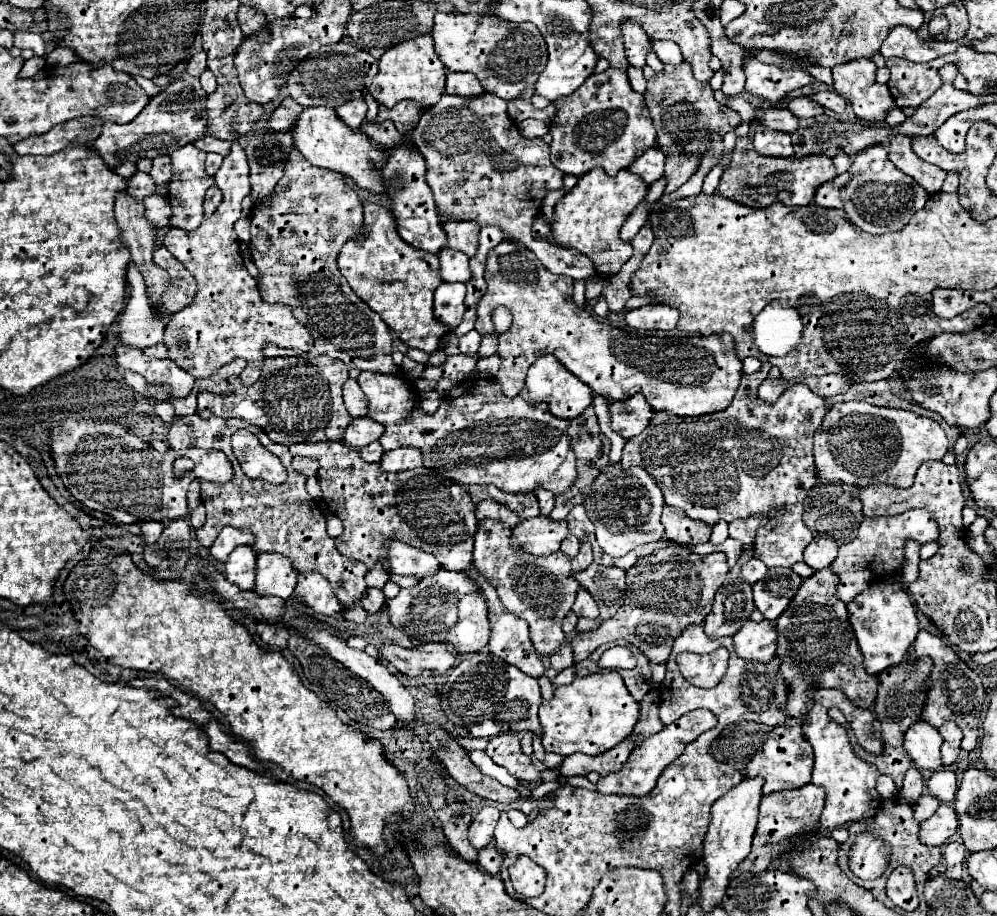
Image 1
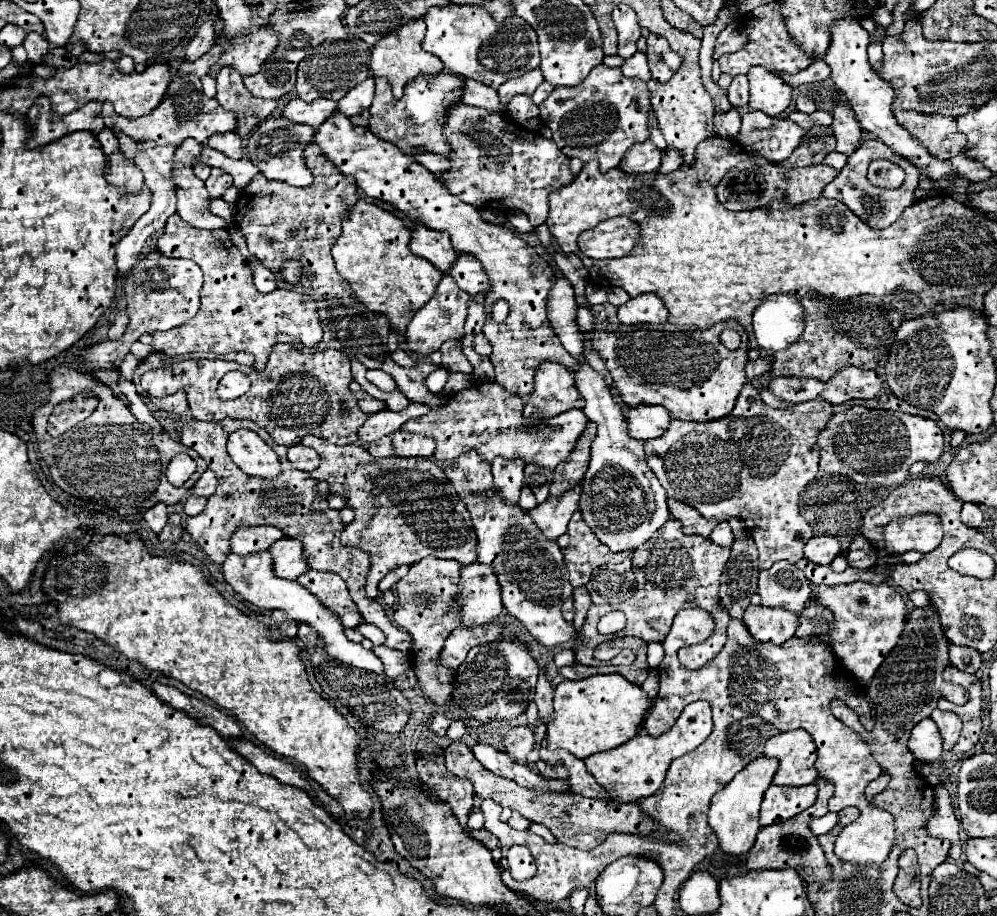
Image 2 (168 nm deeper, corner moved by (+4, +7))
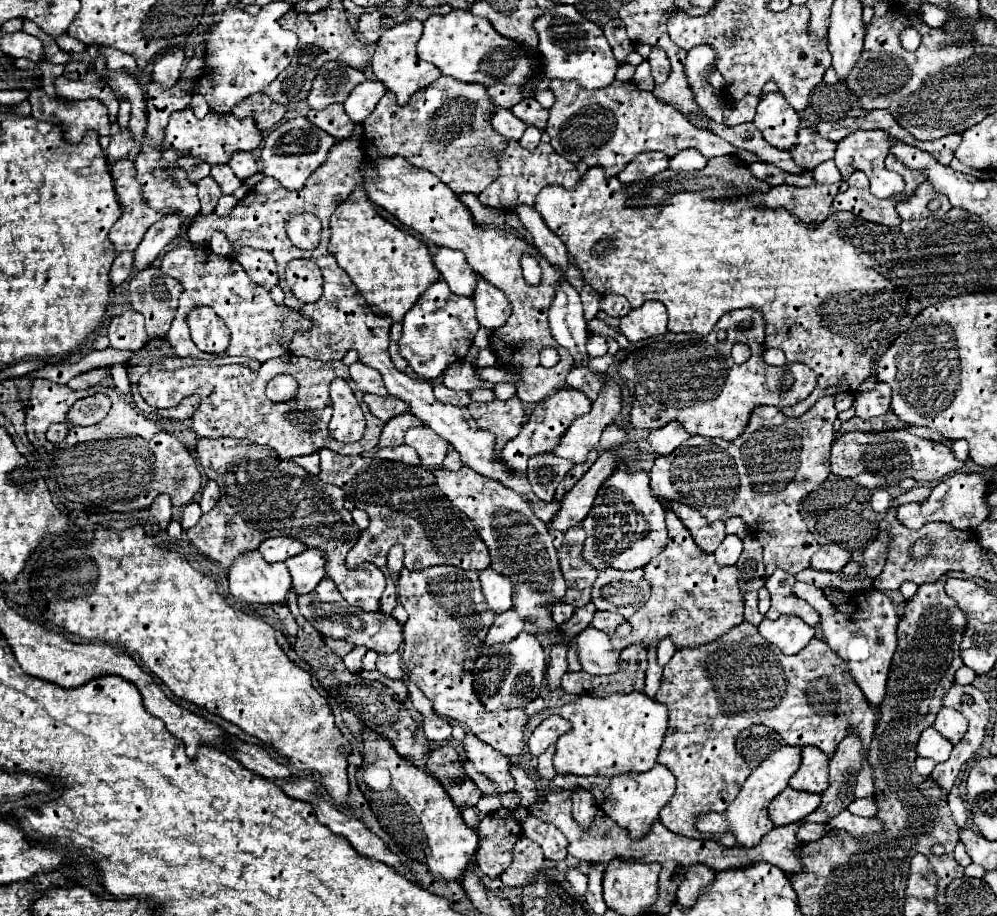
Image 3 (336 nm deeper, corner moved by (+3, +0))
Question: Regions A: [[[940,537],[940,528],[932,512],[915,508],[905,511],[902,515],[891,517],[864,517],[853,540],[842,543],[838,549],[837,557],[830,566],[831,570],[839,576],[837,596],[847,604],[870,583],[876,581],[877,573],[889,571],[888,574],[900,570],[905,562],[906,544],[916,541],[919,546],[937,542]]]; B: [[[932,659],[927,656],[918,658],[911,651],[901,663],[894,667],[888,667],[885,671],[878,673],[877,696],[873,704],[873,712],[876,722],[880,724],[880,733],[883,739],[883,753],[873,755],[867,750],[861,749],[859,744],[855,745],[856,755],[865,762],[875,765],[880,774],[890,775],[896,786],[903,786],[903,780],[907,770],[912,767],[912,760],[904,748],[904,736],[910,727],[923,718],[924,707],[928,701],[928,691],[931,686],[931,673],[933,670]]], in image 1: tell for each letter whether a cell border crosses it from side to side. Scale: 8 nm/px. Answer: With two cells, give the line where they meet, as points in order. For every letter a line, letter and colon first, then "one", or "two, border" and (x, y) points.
A: one
B: one

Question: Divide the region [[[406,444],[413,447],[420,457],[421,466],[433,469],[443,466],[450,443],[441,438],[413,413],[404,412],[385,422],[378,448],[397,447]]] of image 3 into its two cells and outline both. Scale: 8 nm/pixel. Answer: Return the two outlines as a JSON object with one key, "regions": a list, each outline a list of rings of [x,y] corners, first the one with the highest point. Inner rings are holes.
{"regions":[[[[404,412],[385,422],[378,448],[397,447],[405,444],[405,433],[408,429],[423,426],[422,421],[413,413]]],[[[417,426],[405,433],[405,444],[413,447],[420,457],[421,466],[433,469],[443,466],[450,443],[428,426]]]]}

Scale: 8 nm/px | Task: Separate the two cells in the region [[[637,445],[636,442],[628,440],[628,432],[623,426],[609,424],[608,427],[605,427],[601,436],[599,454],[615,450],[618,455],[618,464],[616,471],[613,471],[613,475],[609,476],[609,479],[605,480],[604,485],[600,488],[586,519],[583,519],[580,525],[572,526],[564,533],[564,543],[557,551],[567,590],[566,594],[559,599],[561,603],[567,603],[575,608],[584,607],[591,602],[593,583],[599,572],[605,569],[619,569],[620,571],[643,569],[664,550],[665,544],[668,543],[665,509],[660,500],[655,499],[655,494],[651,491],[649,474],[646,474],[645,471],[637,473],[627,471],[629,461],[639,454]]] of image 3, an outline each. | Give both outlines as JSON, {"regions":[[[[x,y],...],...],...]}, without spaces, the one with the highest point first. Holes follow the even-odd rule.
{"regions":[[[[609,424],[601,436],[599,454],[615,450],[618,455],[616,471],[605,480],[600,488],[592,509],[586,519],[581,521],[581,527],[586,532],[581,556],[598,572],[605,569],[620,571],[635,571],[643,569],[654,557],[657,557],[668,543],[665,509],[649,485],[649,474],[645,471],[632,473],[627,471],[627,464],[639,454],[638,444],[628,440],[628,432],[623,426]]],[[[581,525],[566,530],[563,539],[564,543],[558,549],[557,556],[567,591],[559,601],[575,608],[584,607],[591,602],[593,583],[599,572],[581,556],[586,540],[586,532]]]]}

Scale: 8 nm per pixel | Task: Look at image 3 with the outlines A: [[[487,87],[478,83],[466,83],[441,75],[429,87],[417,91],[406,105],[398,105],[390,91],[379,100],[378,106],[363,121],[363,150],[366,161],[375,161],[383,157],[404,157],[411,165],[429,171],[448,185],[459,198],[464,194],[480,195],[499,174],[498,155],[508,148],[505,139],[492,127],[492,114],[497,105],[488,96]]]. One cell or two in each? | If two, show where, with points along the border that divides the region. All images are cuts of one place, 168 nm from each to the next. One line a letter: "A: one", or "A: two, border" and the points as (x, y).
A: one

